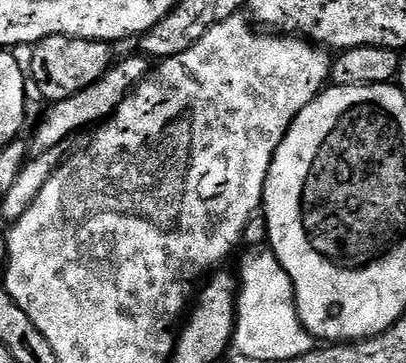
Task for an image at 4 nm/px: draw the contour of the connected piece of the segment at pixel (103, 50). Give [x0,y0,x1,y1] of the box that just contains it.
[28,36,116,102]

